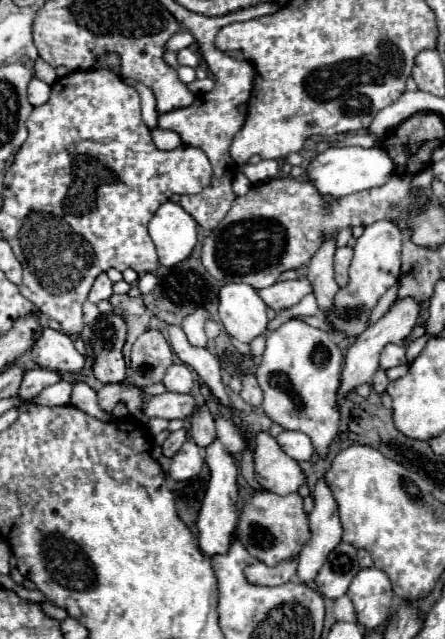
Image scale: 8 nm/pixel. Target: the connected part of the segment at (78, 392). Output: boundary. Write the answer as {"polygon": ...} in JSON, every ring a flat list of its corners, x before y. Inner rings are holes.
{"polygon":[[84,381,74,383,74,391,72,391,72,405,74,405,74,407,78,407,78,409,82,409,82,411,84,411,84,413,88,413,88,415,96,415,98,419,104,419,104,421,114,419,114,417,112,417,112,415,108,415,108,413,100,413,102,409,100,409,100,405,98,405,96,391,94,391,88,383,84,383]]}

